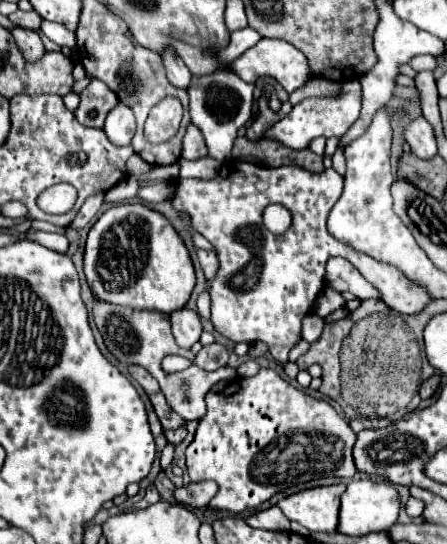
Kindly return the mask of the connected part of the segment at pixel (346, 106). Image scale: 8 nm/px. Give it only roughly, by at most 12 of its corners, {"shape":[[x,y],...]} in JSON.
{"shape":[[361,85],[339,97],[311,97],[267,131],[291,149],[341,137],[359,117]]}

